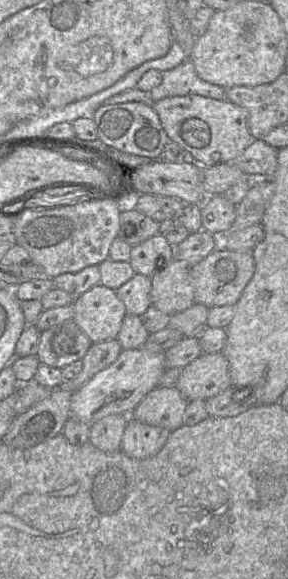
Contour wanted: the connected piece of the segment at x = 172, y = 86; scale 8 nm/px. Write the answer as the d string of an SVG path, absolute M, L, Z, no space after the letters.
M186 59L177 67L162 72L162 82L150 92L133 88L108 98L104 104L125 102L156 102L167 97L200 95L217 100L227 100L226 90L201 79L194 64Z

